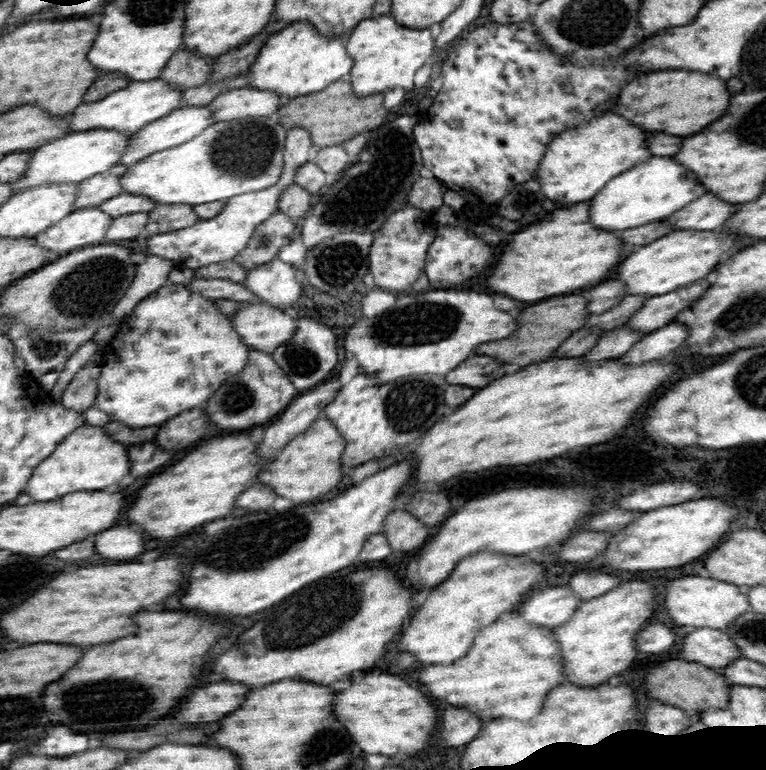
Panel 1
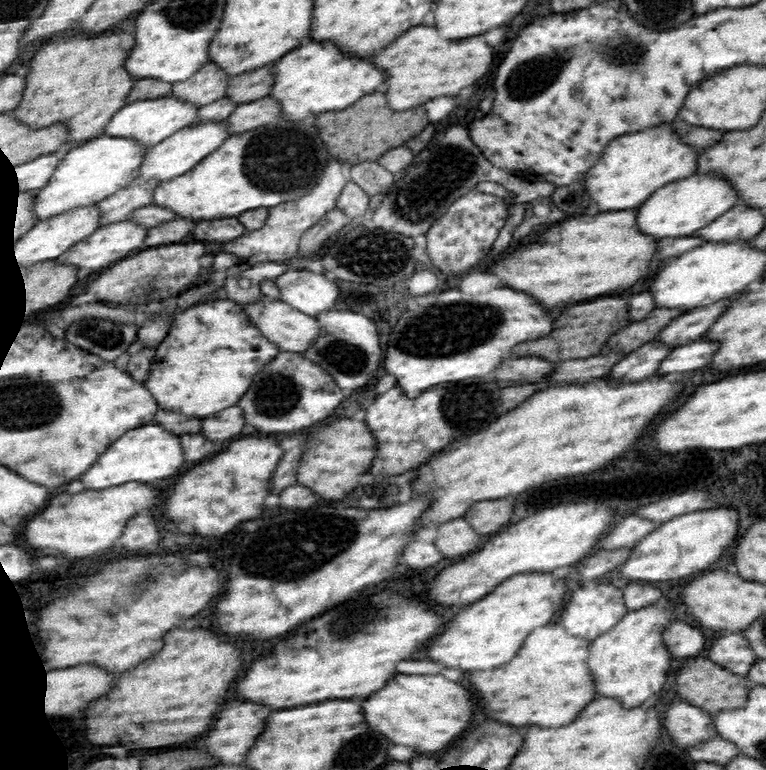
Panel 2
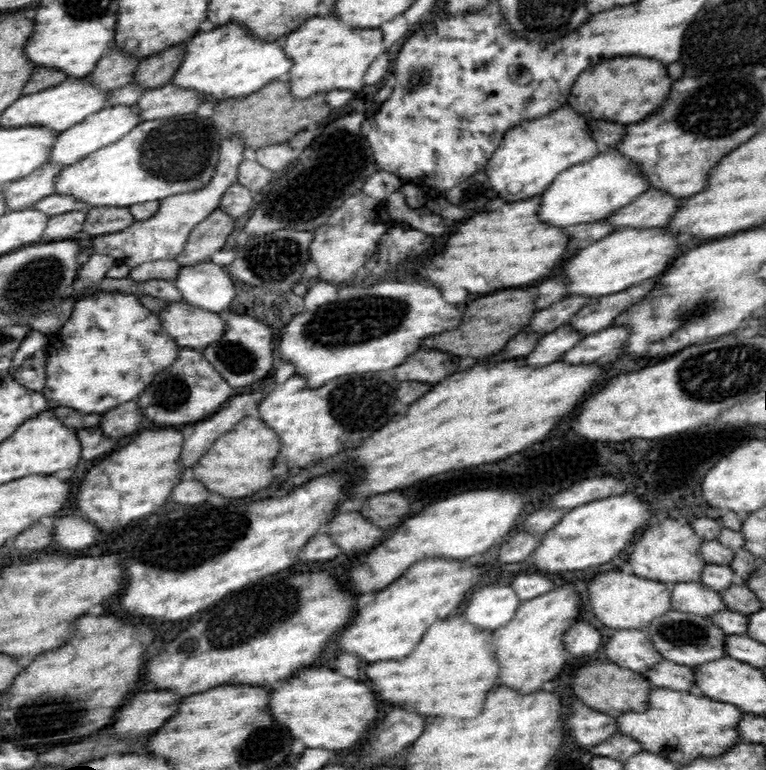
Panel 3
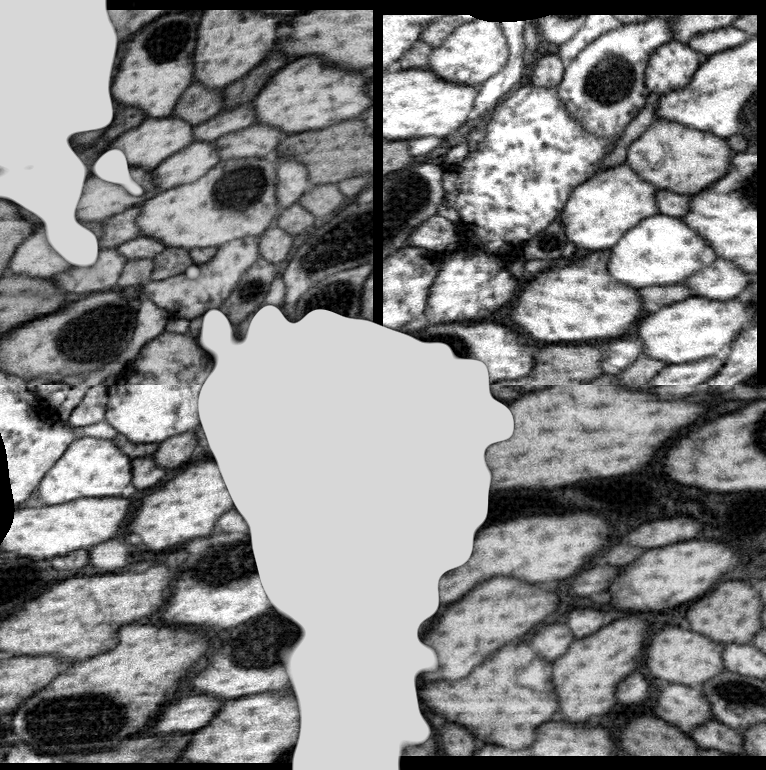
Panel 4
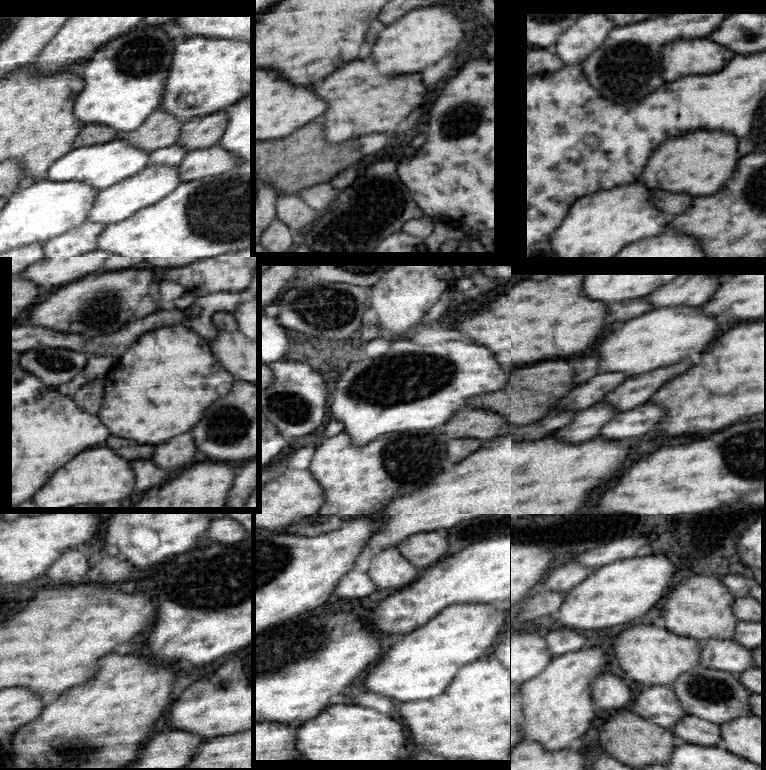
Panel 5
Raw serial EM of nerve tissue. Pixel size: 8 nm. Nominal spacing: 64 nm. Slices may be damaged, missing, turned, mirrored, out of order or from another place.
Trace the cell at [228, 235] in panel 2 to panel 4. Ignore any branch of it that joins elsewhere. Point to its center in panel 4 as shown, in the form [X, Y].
[172, 262]

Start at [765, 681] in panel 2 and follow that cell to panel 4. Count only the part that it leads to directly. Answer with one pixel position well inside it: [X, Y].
[714, 735]

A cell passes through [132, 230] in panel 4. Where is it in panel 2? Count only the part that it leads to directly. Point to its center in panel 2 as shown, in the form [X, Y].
[119, 208]

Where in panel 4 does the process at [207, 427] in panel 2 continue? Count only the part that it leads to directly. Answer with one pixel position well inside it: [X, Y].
[174, 452]

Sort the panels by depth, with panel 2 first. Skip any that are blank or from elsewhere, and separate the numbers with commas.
2, 5, 3, 1, 4

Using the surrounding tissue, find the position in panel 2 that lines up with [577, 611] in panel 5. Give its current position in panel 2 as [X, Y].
[653, 561]

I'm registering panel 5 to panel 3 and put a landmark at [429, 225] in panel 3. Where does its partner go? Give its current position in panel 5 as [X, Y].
[489, 284]

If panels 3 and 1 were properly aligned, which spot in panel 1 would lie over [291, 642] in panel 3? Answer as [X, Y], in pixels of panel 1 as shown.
[345, 645]

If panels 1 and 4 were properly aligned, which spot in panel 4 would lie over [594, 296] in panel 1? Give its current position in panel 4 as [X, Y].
[602, 352]

